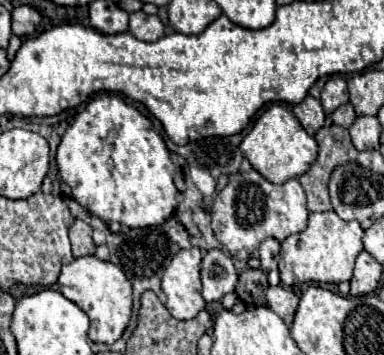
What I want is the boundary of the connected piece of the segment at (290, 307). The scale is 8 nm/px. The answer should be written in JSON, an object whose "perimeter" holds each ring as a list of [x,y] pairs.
{"perimeter":[[[276,286],[276,288],[268,288],[266,300],[268,300],[268,308],[272,308],[284,320],[286,326],[290,326],[300,298],[294,292],[284,290],[282,286]]]}

